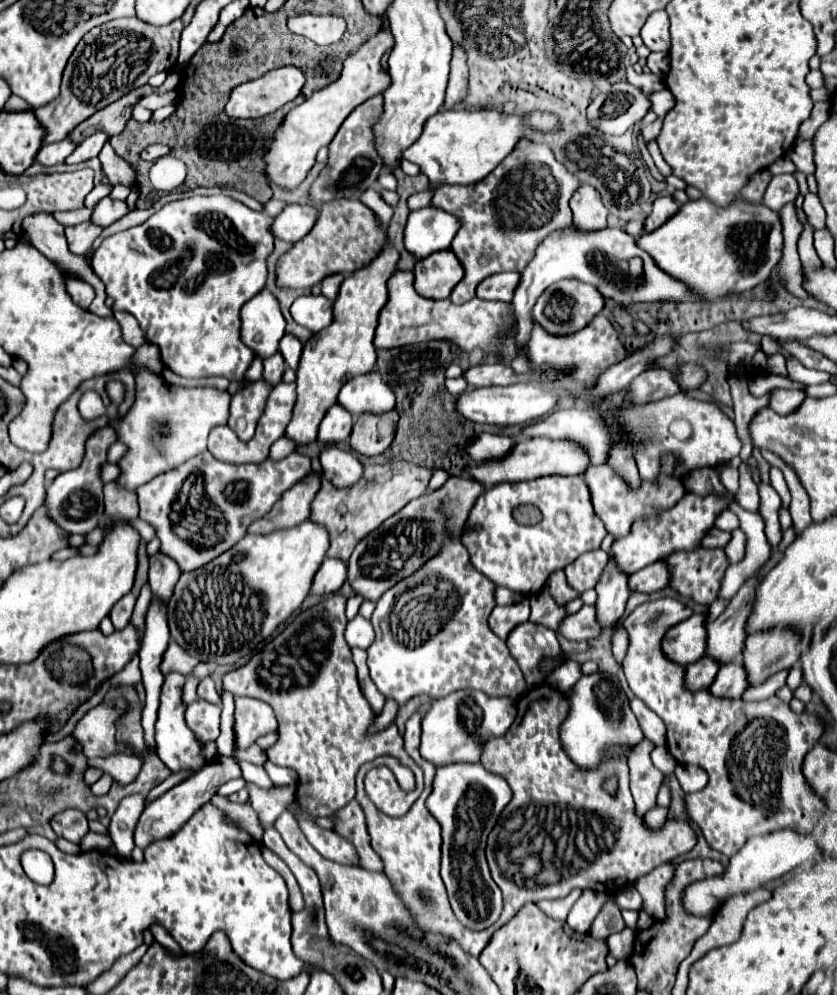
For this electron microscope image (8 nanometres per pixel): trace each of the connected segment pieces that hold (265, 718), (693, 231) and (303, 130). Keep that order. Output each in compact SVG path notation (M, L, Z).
M236 696L234 710L234 744L236 750L244 750L254 744L256 738L274 732L278 722L274 720L274 710L254 698Z
M708 198L700 200L690 200L686 202L678 214L662 224L658 230L644 234L638 238L638 246L656 260L656 264L664 270L670 272L670 276L682 280L688 288L694 288L704 298L716 300L726 294L738 294L738 292L748 292L762 280L768 280L772 270L782 258L782 222L780 214L766 208L764 204L750 204L746 200L734 200L726 208L716 206Z
M380 30L376 36L368 38L362 48L358 48L354 54L350 54L344 60L344 68L340 74L340 80L334 84L314 92L306 102L292 108L290 116L282 122L282 128L278 128L278 136L274 140L274 148L266 154L266 176L272 178L282 188L290 190L296 188L308 174L308 170L314 166L316 152L322 146L328 146L330 140L336 136L342 122L350 116L350 112L370 100L376 94L382 94L390 86L390 74L380 64L384 54L394 46L394 36L390 30Z

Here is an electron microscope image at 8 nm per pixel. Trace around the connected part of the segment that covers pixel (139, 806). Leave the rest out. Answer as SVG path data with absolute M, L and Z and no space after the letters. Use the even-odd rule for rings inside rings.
M144 794L126 796L110 820L108 832L114 840L116 854L122 858L130 858L130 852L134 848L134 826L136 826L140 812L144 808L146 808L146 796Z

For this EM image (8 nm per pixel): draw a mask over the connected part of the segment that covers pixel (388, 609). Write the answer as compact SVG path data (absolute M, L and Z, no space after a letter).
M462 528L460 534L454 536L448 530L442 540L440 552L434 558L430 558L418 572L392 586L376 602L376 610L372 616L376 640L368 648L368 668L378 690L386 698L394 698L400 706L418 694L426 694L430 698L442 698L462 688L480 690L488 696L508 696L508 698L520 698L520 694L526 692L524 674L512 660L506 642L500 640L488 628L488 616L496 606L494 600L496 584L472 566L468 550L460 540L464 532L466 528Z

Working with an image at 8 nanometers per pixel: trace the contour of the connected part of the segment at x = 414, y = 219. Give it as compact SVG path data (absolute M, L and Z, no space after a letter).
M426 206L410 214L404 244L416 258L424 258L450 248L458 230L460 220L454 214L436 206Z

